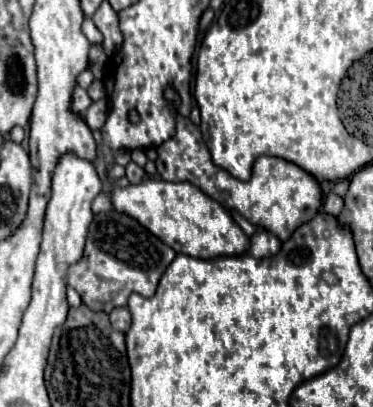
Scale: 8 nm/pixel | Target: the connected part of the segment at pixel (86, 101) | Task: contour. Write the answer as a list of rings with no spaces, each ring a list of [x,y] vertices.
[[[77,86],[77,88],[75,88],[75,92],[73,92],[73,110],[83,114],[89,106],[91,106],[91,98],[89,98],[87,90],[85,90],[85,88],[81,88],[81,86]]]

